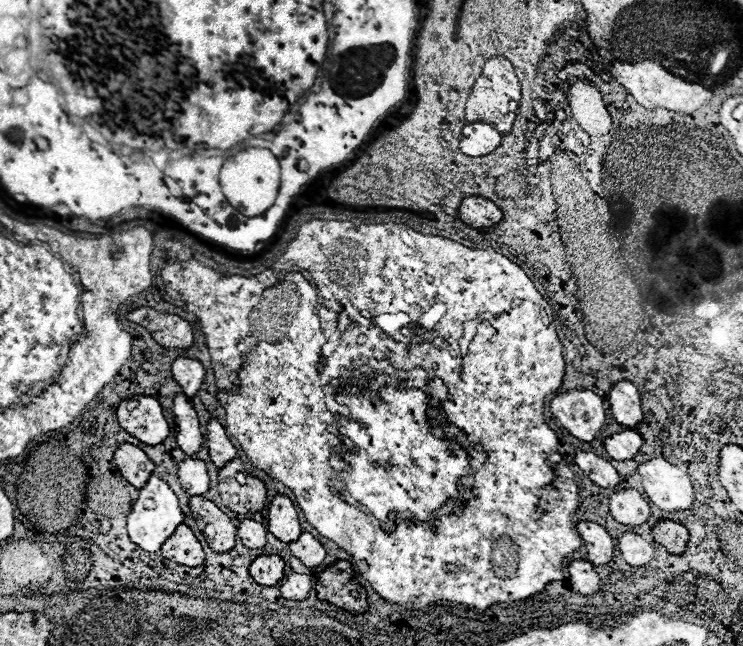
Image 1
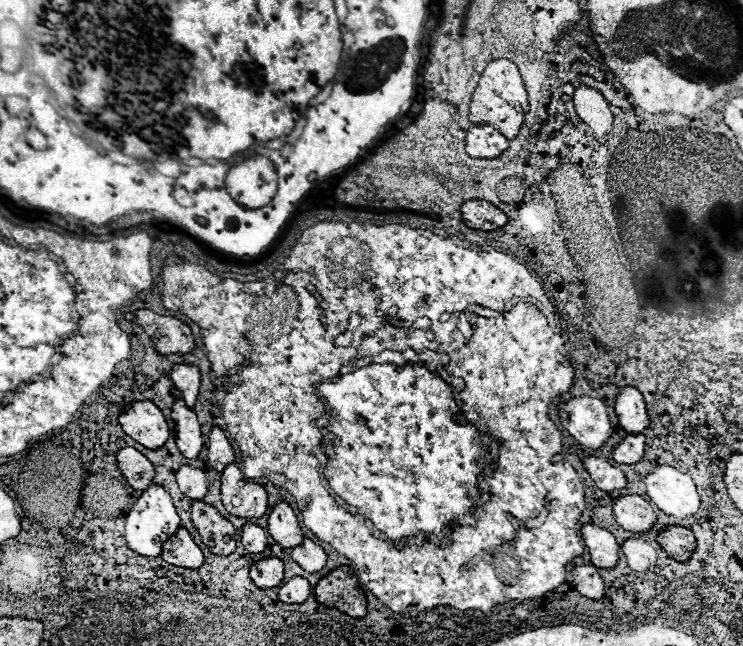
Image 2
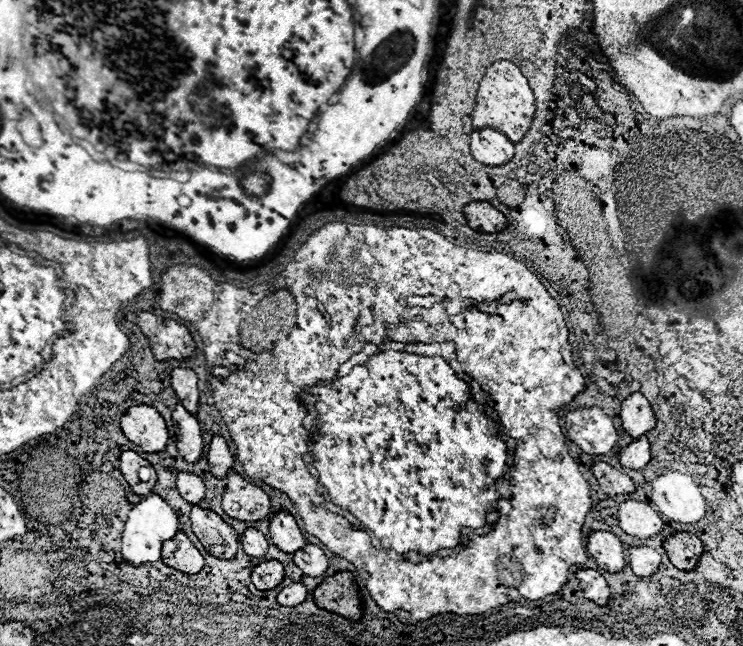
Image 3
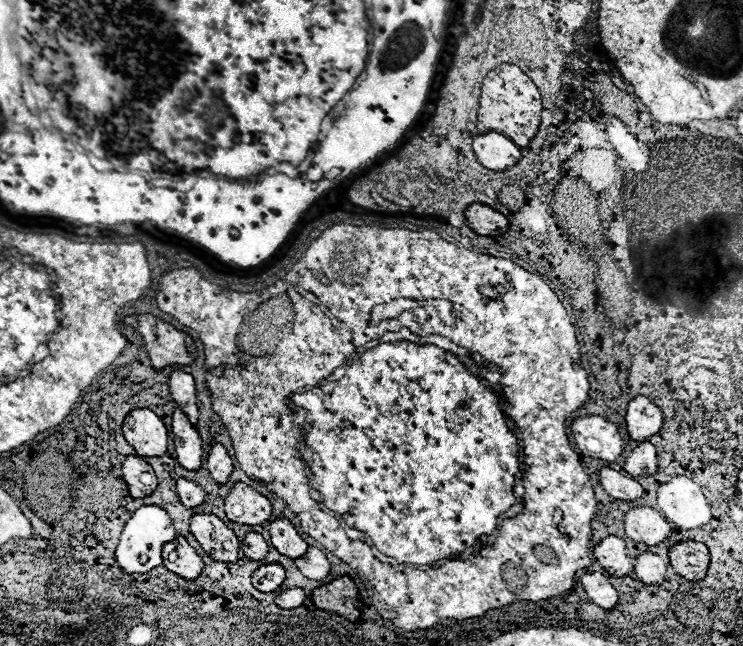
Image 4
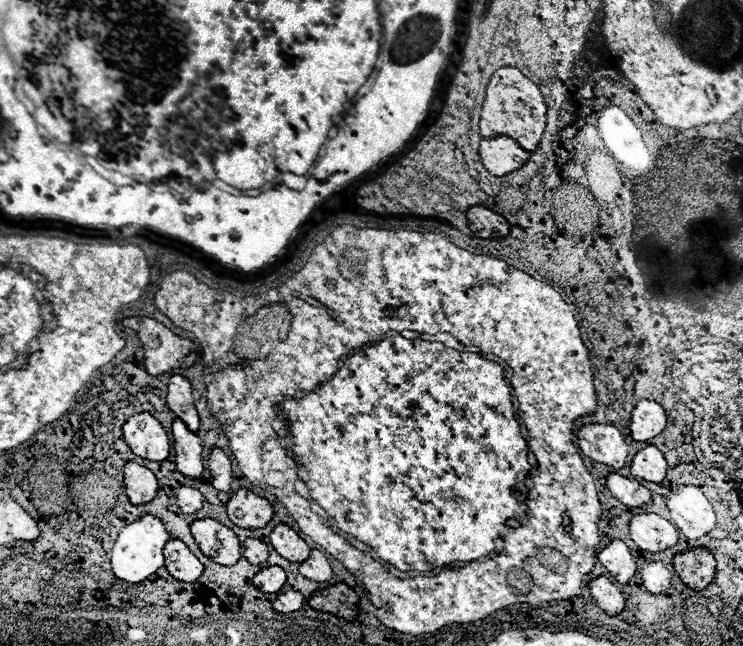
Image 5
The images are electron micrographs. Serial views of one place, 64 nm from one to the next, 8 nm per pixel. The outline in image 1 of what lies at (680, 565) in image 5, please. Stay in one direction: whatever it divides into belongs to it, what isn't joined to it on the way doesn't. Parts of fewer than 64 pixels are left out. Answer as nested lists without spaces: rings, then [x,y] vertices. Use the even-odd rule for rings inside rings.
[[[660,520],[652,528],[652,536],[658,544],[662,544],[668,550],[668,554],[674,554],[674,556],[684,554],[690,540],[690,534],[682,524],[668,522],[668,520]]]

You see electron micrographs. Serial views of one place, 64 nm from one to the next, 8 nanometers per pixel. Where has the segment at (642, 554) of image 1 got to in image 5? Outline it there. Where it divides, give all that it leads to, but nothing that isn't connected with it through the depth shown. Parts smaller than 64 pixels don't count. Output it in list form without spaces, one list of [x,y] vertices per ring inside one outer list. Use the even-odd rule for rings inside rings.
[[[644,562],[640,568],[640,574],[642,574],[642,582],[650,594],[654,594],[654,596],[666,594],[672,576],[662,562]]]

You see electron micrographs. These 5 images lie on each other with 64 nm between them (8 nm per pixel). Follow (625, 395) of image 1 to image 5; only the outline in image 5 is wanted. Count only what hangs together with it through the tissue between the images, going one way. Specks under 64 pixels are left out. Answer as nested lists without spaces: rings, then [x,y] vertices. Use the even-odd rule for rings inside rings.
[[[640,400],[632,412],[630,422],[630,436],[636,442],[648,442],[650,438],[658,436],[668,424],[666,410],[652,402],[652,400]]]

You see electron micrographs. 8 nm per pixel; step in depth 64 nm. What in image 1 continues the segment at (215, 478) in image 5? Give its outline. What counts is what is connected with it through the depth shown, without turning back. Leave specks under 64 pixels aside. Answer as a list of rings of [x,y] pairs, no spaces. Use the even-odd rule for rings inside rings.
[[[210,420],[206,424],[206,430],[208,430],[208,454],[210,454],[210,460],[218,468],[222,468],[224,464],[228,464],[230,460],[236,458],[236,448],[232,446],[224,426],[218,420]]]

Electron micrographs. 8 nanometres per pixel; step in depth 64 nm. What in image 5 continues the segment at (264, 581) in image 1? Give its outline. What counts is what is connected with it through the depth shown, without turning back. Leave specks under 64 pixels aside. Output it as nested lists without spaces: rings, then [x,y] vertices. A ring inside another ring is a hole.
[[[270,566],[270,568],[264,568],[256,574],[254,578],[254,586],[262,592],[268,592],[268,594],[274,594],[278,592],[286,582],[286,574],[280,566]]]

